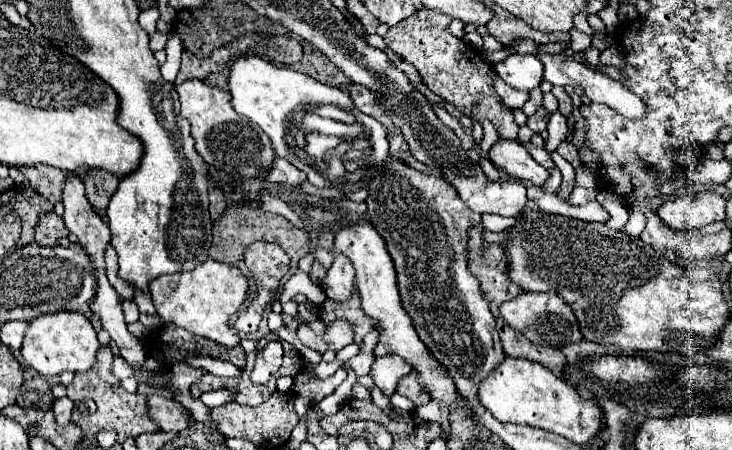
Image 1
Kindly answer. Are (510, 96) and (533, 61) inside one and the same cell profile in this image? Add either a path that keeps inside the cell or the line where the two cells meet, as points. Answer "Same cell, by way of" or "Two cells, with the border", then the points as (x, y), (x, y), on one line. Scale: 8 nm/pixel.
Two cells, with the border (496, 76), (499, 76), (499, 78), (501, 78), (503, 82), (506, 82), (509, 86), (512, 86), (517, 90), (530, 91)

